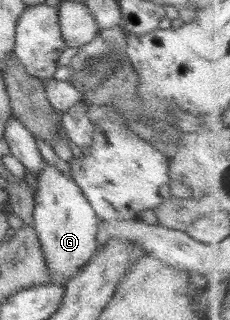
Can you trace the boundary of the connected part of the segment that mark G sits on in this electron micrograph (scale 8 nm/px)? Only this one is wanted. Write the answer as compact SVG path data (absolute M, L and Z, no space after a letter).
M46 162L37 180L32 226L37 231L43 257L51 273L49 284L64 287L67 279L76 275L98 249L96 234L101 231L100 220L71 174Z

